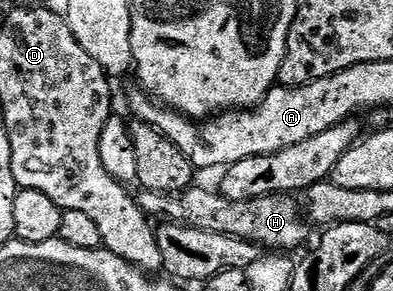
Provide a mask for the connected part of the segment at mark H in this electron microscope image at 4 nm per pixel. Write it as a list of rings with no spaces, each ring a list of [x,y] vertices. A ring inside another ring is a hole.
[[[193,185],[184,191],[168,193],[143,190],[137,196],[136,200],[146,215],[152,219],[176,221],[183,225],[190,225],[194,229],[243,238],[245,241],[260,245],[264,249],[269,249],[270,247],[272,249],[269,250],[272,251],[290,253],[292,252],[290,250],[300,248],[307,241],[309,227],[309,224],[303,217],[299,202],[297,205],[294,199],[295,198],[289,194],[278,194],[276,196],[264,196],[260,199],[232,200],[224,196],[220,191],[214,190],[214,192],[212,192],[204,187],[200,187],[200,185]]]

